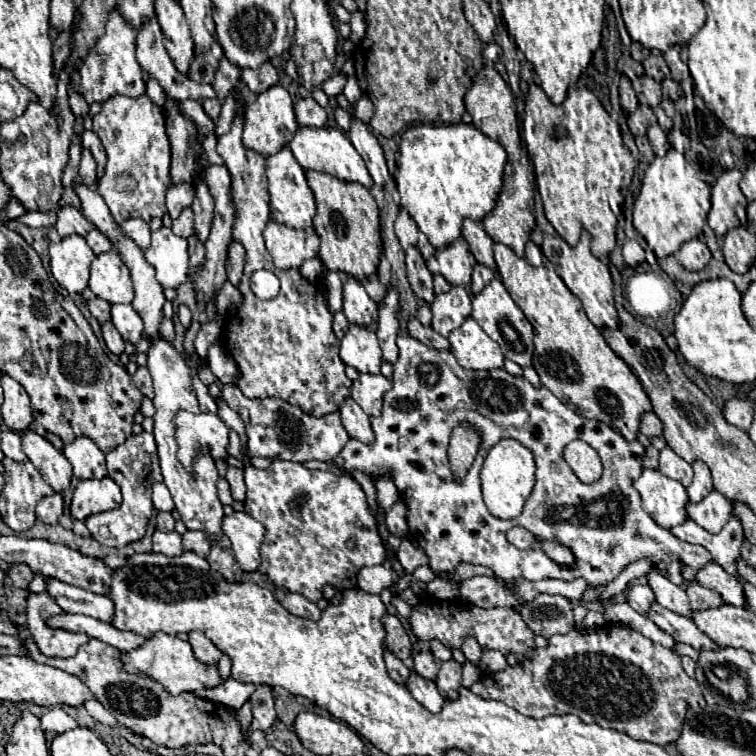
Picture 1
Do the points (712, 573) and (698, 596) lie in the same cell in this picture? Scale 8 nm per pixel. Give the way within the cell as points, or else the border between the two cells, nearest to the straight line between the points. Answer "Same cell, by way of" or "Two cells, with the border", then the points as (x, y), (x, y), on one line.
Two cells, with the border (696, 581), (699, 584), (701, 584), (701, 586), (704, 586), (709, 590), (718, 592), (721, 595), (724, 604)

